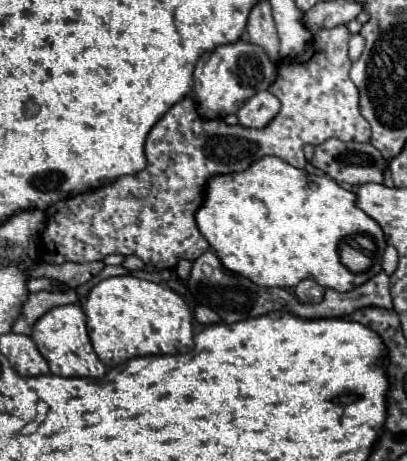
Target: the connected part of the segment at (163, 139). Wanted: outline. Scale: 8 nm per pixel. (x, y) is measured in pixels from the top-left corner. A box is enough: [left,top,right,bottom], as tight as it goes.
[41,26,371,270]

